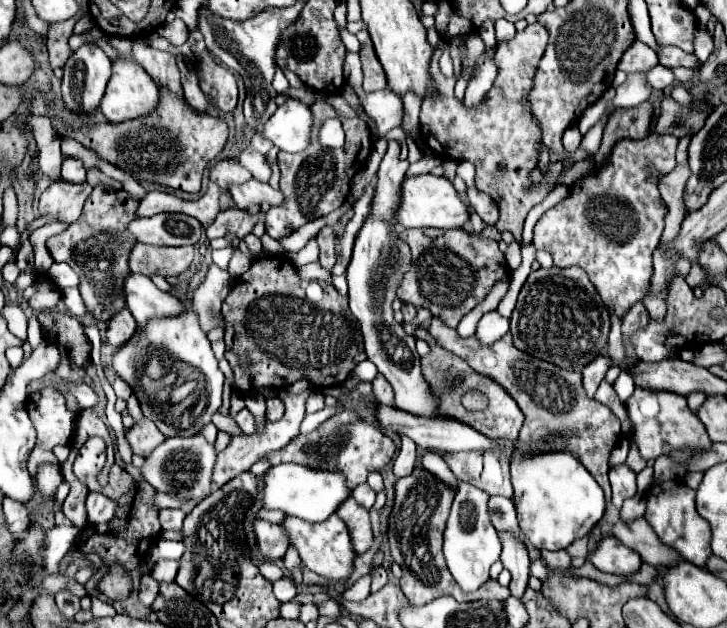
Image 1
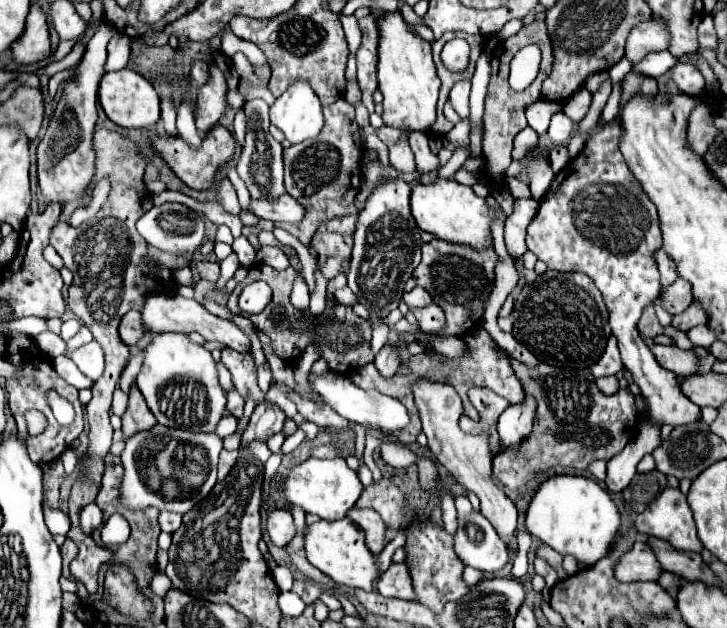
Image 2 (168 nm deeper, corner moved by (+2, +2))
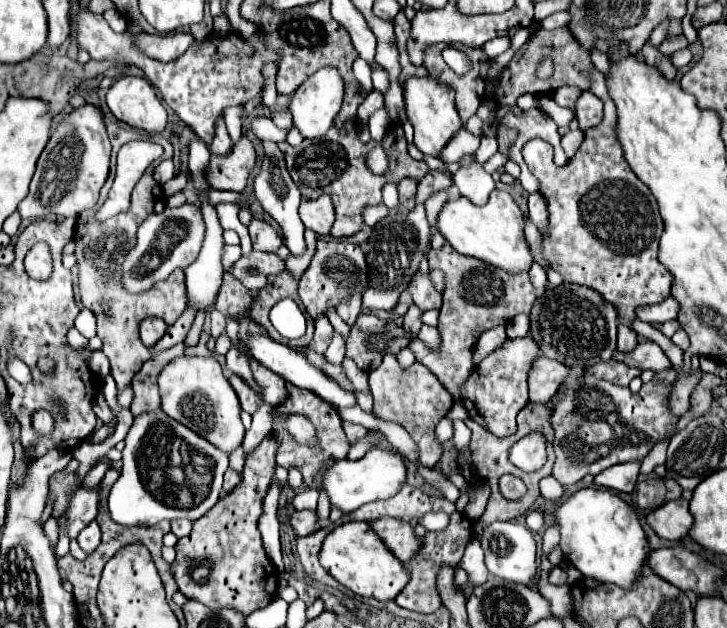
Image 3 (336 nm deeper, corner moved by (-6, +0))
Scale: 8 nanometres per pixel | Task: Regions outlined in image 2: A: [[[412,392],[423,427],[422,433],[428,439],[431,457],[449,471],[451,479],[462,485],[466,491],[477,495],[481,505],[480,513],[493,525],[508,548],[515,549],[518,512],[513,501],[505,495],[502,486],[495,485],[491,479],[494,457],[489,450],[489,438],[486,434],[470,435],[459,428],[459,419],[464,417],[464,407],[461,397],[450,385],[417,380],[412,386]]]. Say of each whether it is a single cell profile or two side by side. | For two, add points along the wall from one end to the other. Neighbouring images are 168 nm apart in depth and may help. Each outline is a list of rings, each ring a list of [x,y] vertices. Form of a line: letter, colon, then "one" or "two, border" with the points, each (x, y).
A: one

